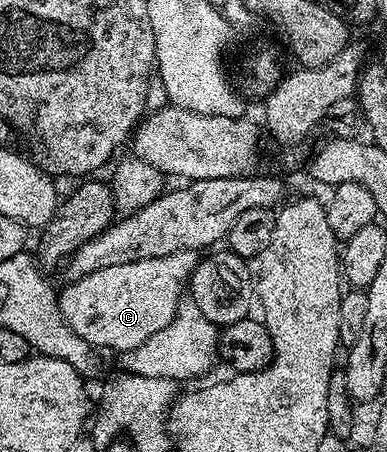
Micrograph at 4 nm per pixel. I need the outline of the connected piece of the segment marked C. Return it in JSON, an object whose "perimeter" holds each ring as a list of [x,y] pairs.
{"perimeter":[[[185,251],[169,254],[168,257],[145,258],[144,261],[95,270],[79,281],[68,283],[63,288],[64,292],[58,293],[59,309],[65,322],[69,322],[71,329],[77,334],[81,334],[81,338],[85,338],[85,342],[89,342],[97,350],[115,348],[116,353],[128,352],[141,346],[141,342],[145,342],[145,338],[153,338],[153,334],[157,334],[157,330],[165,330],[165,326],[169,326],[169,322],[173,322],[179,309],[179,301],[188,287],[191,272],[198,261],[198,253]]]}

